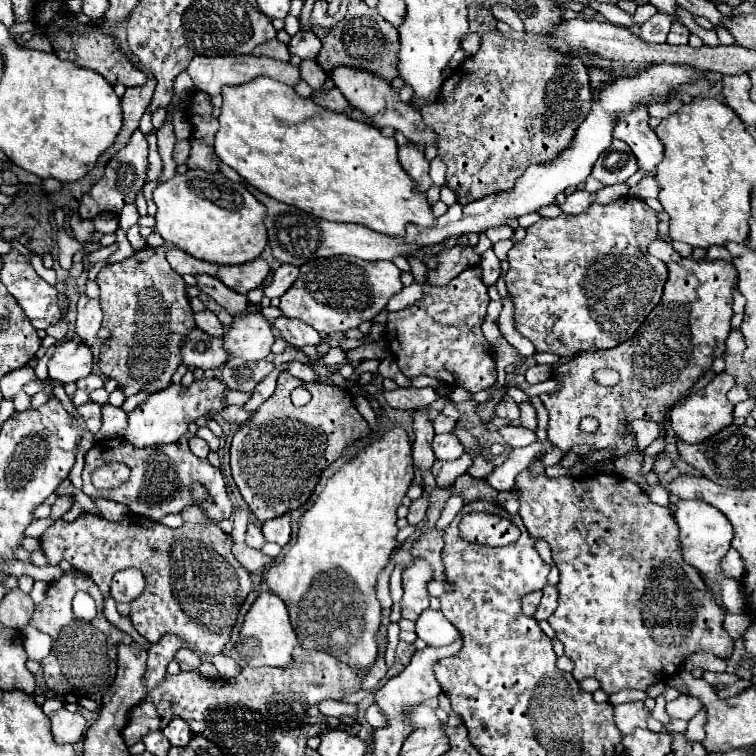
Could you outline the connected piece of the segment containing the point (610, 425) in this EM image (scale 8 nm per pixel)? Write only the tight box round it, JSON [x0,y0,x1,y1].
[539,257,737,455]

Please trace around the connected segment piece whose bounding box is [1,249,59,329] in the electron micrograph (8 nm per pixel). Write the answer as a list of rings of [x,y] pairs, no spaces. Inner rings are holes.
[[[13,249],[9,255],[3,255],[1,281],[19,301],[35,329],[47,329],[59,321],[55,287],[45,283],[19,251]]]

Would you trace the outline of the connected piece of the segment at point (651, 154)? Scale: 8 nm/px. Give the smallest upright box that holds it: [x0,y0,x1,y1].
[613,107,663,177]

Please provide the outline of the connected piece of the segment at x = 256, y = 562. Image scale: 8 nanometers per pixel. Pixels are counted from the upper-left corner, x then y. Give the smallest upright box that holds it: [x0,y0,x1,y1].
[233,543,273,573]

